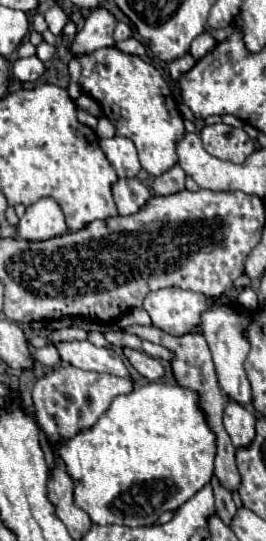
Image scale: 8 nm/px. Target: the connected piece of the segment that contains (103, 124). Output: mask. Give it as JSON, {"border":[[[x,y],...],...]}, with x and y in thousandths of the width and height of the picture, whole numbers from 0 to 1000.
{"border":[[[376,216],[376,220],[368,220],[368,235],[361,235],[361,250],[368,250],[376,257],[391,257],[391,253],[429,253],[429,250],[436,250],[436,238],[429,238],[429,231],[421,231],[398,216]]]}

